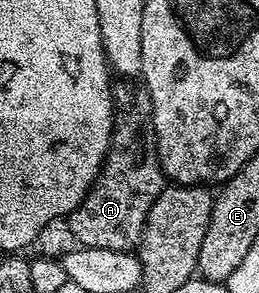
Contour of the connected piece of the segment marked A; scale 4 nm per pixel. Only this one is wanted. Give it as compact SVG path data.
M119 79L114 82L115 130L111 133L111 142L99 169L99 176L91 185L91 190L85 195L81 204L71 212L74 221L72 229L82 237L85 247L105 247L109 251L131 251L136 248L143 234L149 211L161 195L165 187L163 168L159 162L159 153L155 149L155 128L151 122L151 96L147 94L142 84L131 79Z

